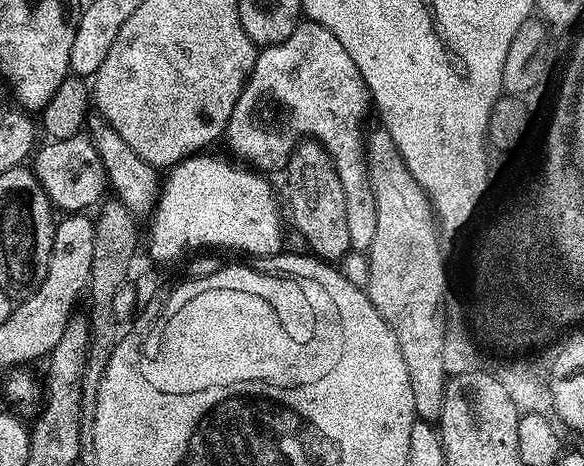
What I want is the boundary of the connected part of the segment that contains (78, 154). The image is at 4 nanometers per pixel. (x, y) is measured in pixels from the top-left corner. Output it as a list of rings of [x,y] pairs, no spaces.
[[[79,134],[63,140],[50,140],[37,149],[32,171],[48,194],[51,205],[66,214],[82,214],[103,199],[102,191],[108,188],[106,171],[94,149],[94,143]]]

